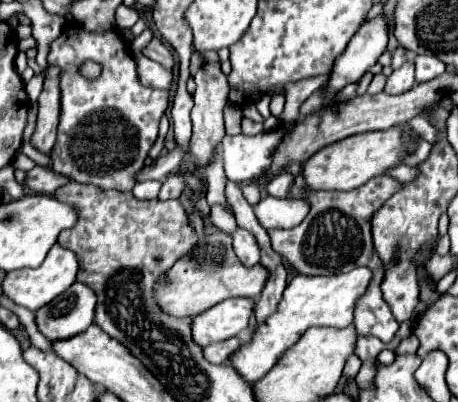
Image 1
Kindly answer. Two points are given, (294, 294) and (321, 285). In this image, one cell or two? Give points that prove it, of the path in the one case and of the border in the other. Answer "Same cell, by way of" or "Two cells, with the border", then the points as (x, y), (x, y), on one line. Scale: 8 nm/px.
Same cell, by way of (306, 287)

